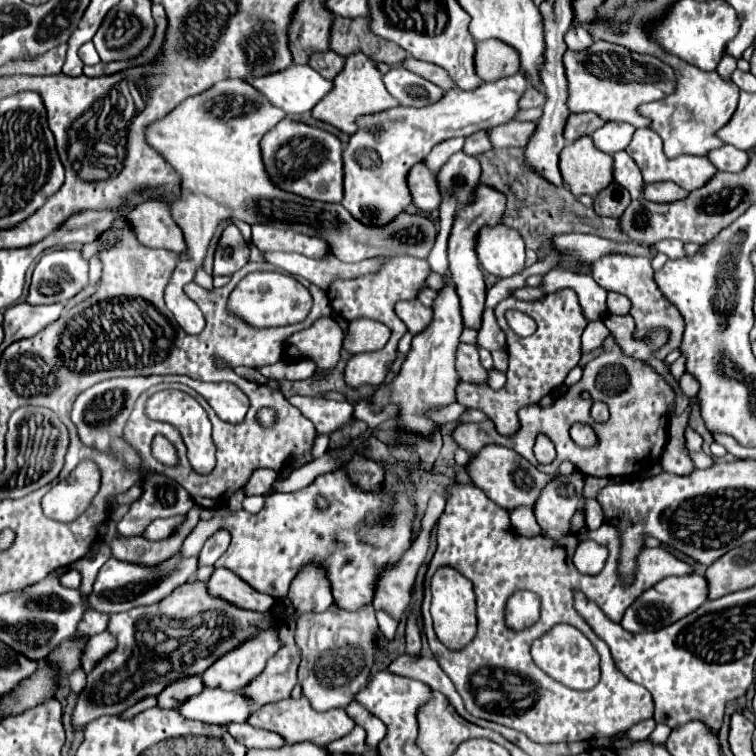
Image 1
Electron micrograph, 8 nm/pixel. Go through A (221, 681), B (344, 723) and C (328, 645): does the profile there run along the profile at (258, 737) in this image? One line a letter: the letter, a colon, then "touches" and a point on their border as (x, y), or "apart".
A: apart
B: touches (269, 731)
C: apart

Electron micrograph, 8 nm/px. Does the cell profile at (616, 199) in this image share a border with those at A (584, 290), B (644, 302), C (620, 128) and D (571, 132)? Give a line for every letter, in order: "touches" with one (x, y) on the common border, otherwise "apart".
A: apart
B: apart
C: apart
D: apart

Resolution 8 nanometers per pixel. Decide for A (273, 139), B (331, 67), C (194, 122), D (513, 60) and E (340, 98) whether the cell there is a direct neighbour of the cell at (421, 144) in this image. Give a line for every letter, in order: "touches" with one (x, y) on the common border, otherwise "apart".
A: touches (343, 173)
B: apart
C: touches (364, 223)
D: touches (501, 77)
E: touches (371, 114)

